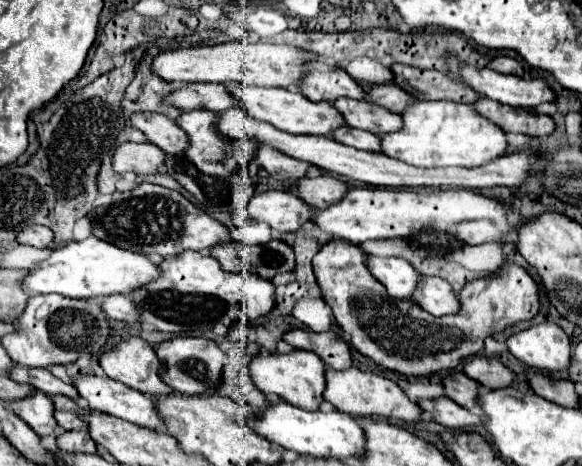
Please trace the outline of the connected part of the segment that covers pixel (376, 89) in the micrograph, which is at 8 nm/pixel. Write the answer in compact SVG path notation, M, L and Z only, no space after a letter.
M386 83L386 85L372 85L366 87L368 95L382 107L390 109L392 113L402 113L406 107L410 107L410 103L414 103L414 95L408 91L402 91L402 87L398 87L396 83Z

